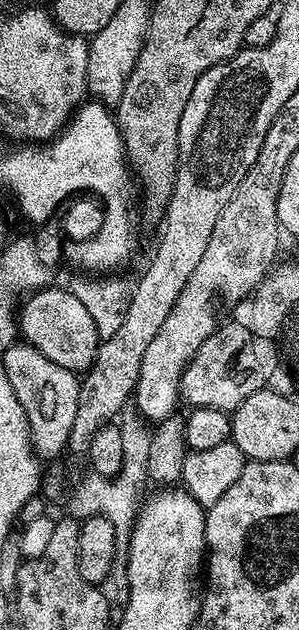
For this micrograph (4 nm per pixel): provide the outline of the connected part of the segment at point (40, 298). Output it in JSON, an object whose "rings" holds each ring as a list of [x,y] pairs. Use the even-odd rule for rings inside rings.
{"rings":[[[44,288],[34,291],[34,293],[22,303],[21,309],[17,314],[18,329],[21,331],[22,337],[26,339],[30,345],[35,346],[42,352],[46,358],[53,360],[53,364],[61,364],[61,368],[65,368],[66,370],[85,372],[95,362],[101,341],[100,334],[94,326],[92,317],[89,316],[88,309],[81,304],[80,300],[77,300],[77,297],[73,296],[67,288],[61,288],[61,290],[55,289],[56,288]]]}

